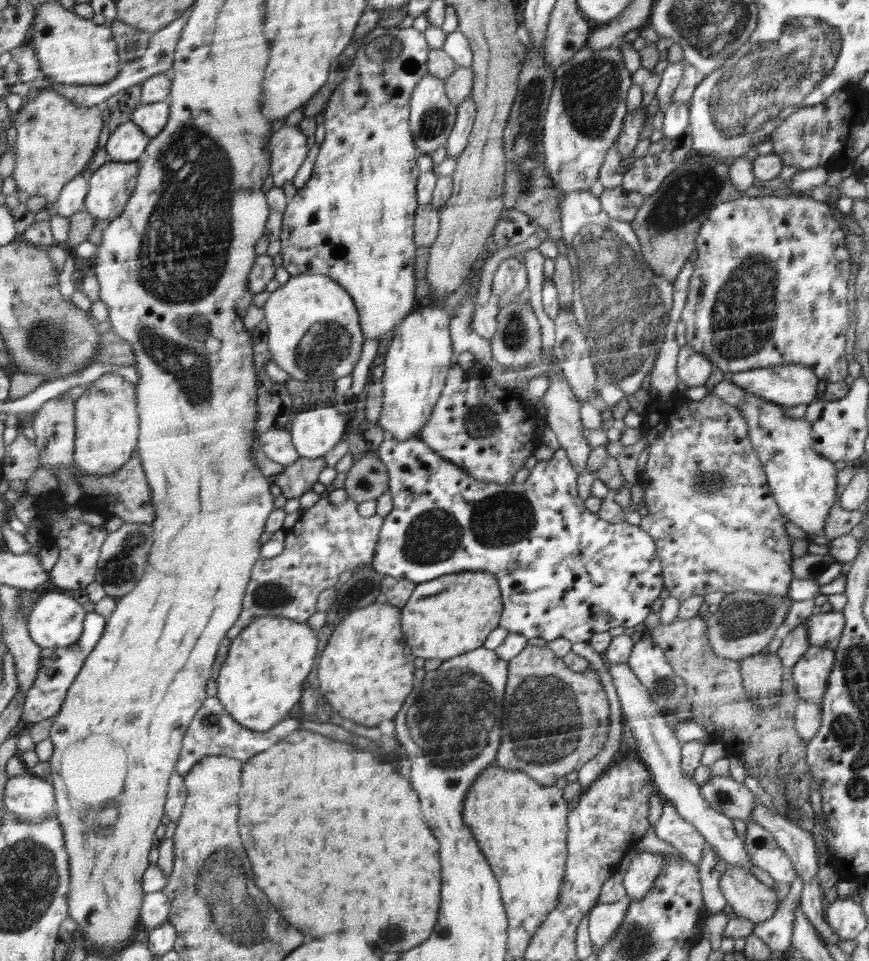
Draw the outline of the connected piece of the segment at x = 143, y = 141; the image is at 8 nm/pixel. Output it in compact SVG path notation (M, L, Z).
M131 120L120 124L110 133L105 145L109 160L114 162L132 162L140 157L151 137L144 129Z

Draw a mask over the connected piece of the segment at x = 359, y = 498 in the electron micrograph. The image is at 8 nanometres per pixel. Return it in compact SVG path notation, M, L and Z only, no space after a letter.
M364 453L347 472L344 490L353 502L362 504L377 500L389 491L389 474L386 465L374 453Z

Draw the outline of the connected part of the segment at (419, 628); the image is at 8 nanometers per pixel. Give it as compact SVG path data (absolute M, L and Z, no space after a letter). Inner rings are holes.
M470 570L462 571L461 573L453 573L452 575L442 576L442 580L429 580L426 584L417 584L416 590L414 590L412 596L414 600L410 600L410 604L405 604L406 608L402 608L402 628L406 628L406 640L410 640L410 648L414 648L414 652L418 652L420 658L438 658L438 660L445 661L454 657L464 655L465 652L470 652L483 646L486 636L498 626L500 620L500 614L502 612L502 605L504 598L500 598L500 581L494 573L486 572L482 570Z

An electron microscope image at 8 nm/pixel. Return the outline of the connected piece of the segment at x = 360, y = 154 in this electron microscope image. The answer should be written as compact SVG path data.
M374 27L364 38L357 48L351 68L346 78L332 91L330 98L322 112L322 121L325 124L325 137L320 145L311 177L293 198L288 198L281 226L282 267L291 274L321 274L329 276L342 286L350 297L356 301L357 311L360 313L362 334L366 338L377 338L380 341L386 332L396 330L403 318L414 306L414 252L417 244L414 244L414 210L418 206L417 180L420 178L420 168L416 168L416 145L411 133L409 123L410 97L420 79L426 74L426 54L428 44L424 40L424 34L414 27L398 29L398 27Z

